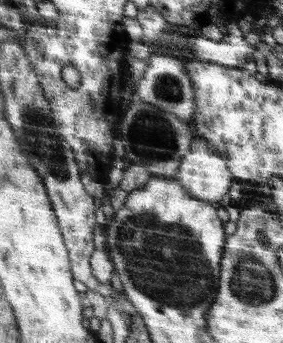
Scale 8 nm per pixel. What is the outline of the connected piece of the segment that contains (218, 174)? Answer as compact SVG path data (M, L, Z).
M204 146L192 148L186 158L182 157L172 178L200 200L219 202L232 185L231 170L214 147Z

